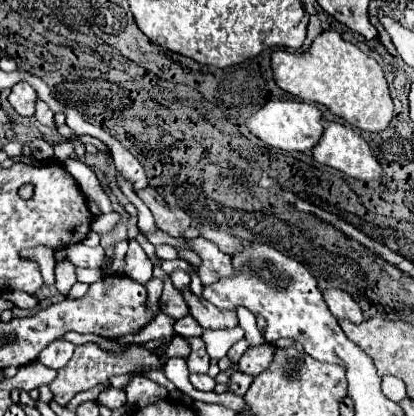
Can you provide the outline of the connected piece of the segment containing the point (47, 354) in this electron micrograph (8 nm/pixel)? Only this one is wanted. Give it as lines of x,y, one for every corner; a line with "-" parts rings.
58,339
58,341
50,343
50,345
40,353
38,361
40,361
42,365
46,365
48,369
58,371
58,369
62,369
62,367
70,361
70,357
72,357
72,353
74,353
74,347
76,347
76,345
72,345
72,343
66,341
66,339

